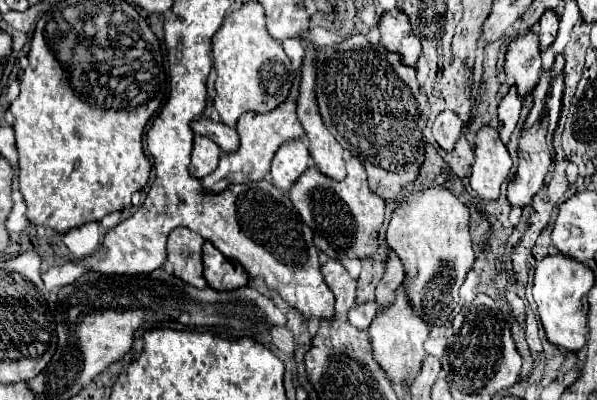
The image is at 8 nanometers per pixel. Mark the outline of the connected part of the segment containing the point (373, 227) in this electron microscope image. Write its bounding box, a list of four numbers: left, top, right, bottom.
[288,158,386,258]

